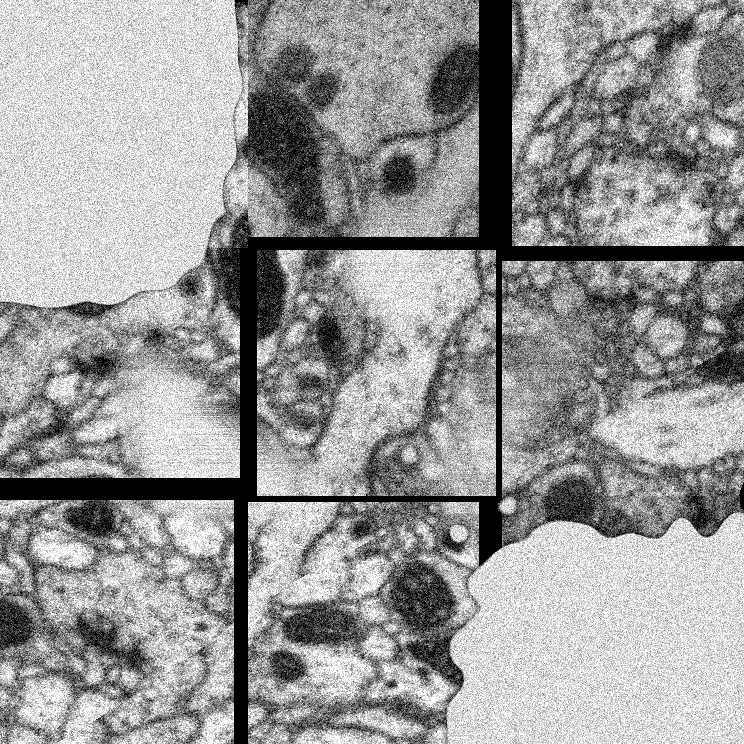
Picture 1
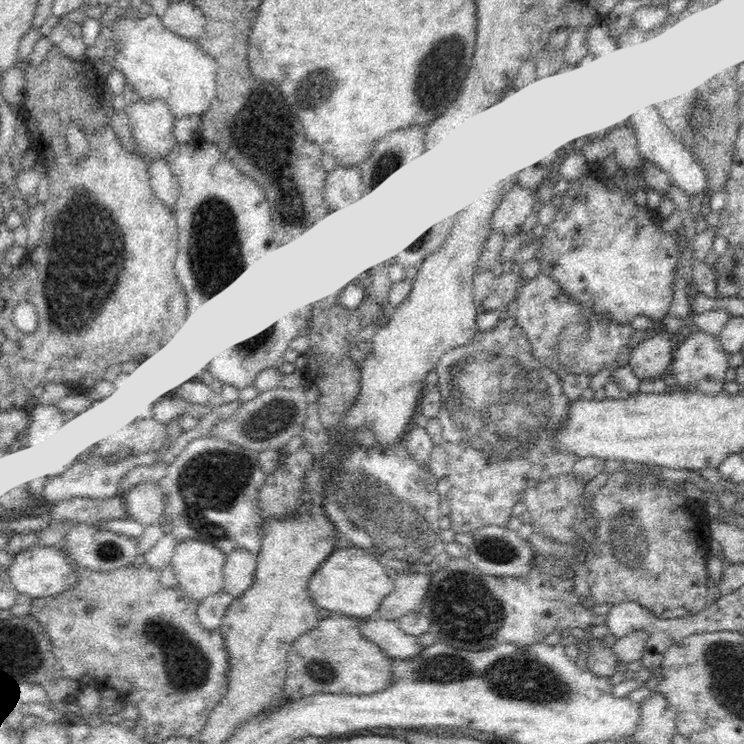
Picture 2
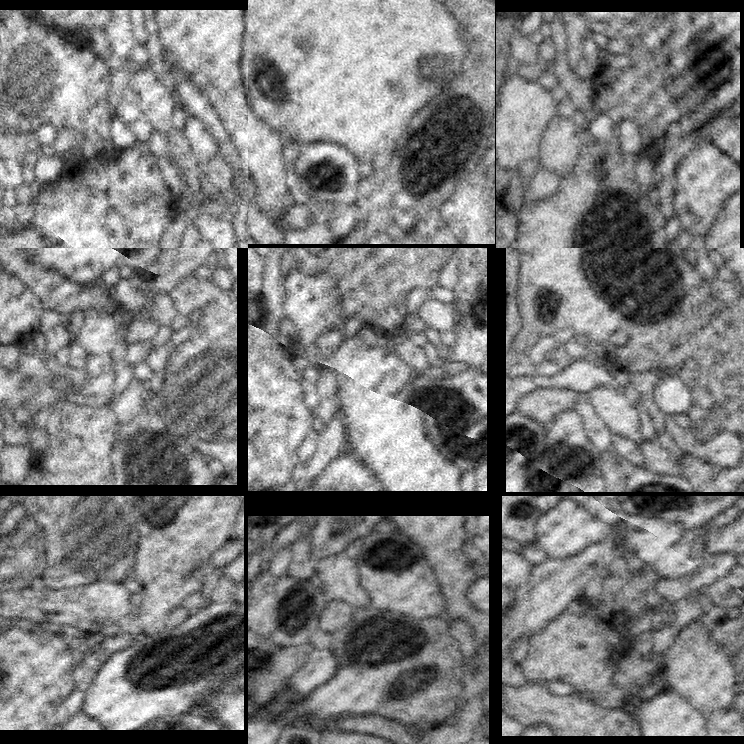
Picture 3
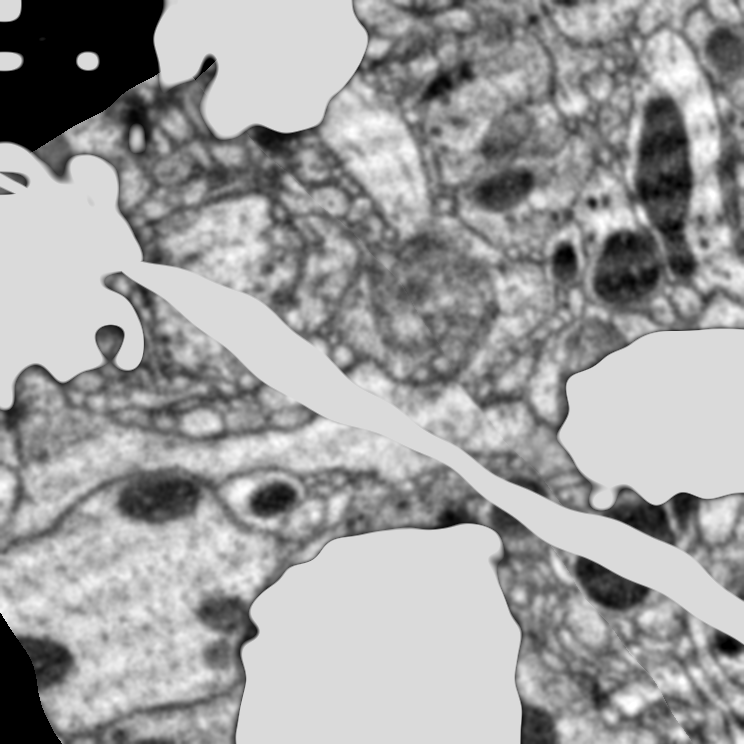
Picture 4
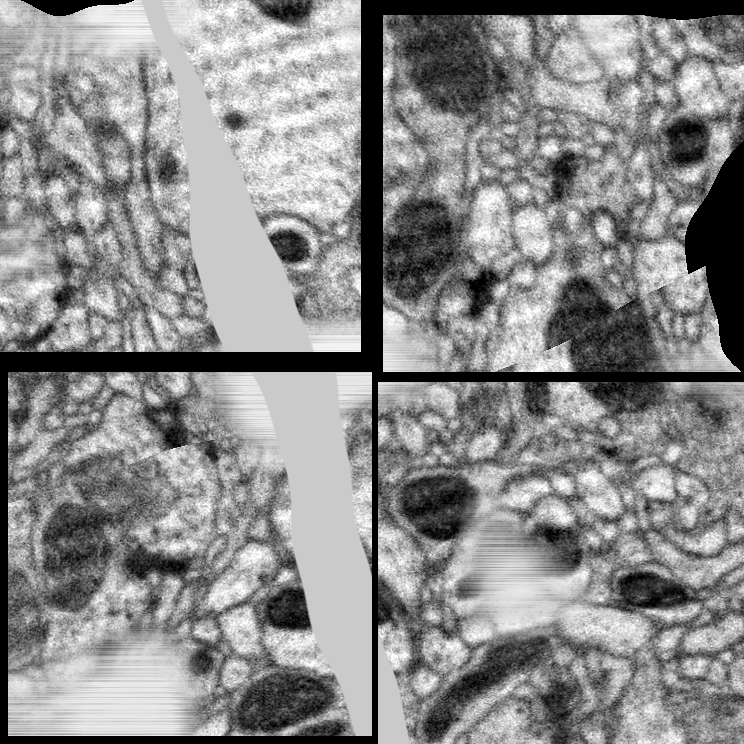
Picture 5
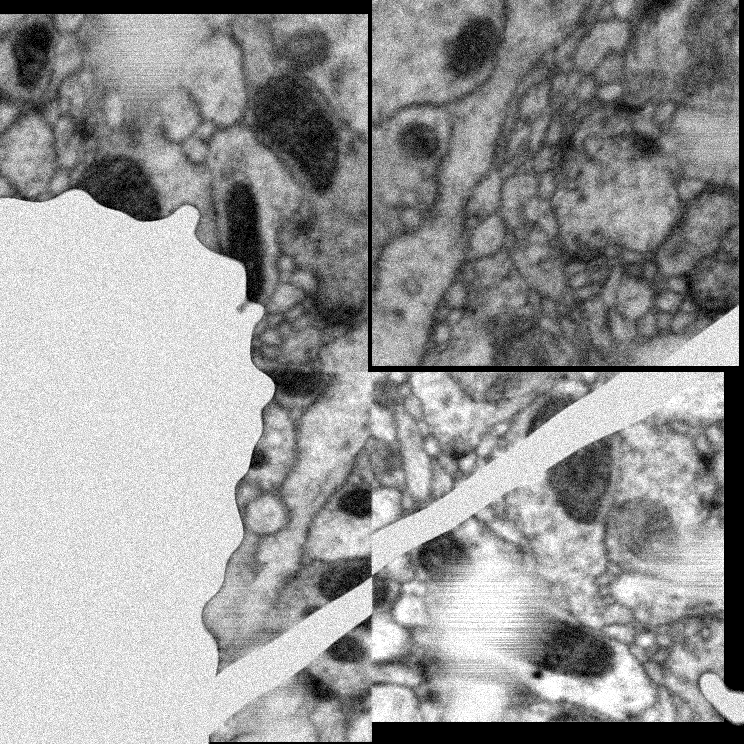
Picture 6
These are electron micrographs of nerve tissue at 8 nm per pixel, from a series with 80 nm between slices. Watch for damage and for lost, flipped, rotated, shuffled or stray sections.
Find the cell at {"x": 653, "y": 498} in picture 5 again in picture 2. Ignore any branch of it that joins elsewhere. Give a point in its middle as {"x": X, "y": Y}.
{"x": 45, "y": 427}

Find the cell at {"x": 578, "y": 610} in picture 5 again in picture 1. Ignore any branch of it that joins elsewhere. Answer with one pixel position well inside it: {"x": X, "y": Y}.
{"x": 45, "y": 546}

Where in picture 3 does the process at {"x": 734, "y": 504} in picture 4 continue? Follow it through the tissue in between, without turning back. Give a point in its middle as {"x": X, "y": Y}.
{"x": 566, "y": 532}

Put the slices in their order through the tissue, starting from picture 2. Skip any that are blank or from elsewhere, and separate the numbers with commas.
2, 4, 1, 6, 3, 5

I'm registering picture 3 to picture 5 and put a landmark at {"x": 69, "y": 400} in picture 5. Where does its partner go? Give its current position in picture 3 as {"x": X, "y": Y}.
{"x": 167, "y": 304}

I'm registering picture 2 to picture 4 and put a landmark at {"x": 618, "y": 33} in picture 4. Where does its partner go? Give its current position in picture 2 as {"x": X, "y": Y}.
{"x": 665, "y": 682}

